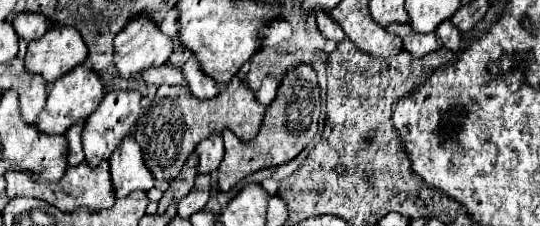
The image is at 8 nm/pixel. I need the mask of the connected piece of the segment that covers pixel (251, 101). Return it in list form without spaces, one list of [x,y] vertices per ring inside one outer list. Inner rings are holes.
[[[234,75],[230,79],[230,85],[226,85],[226,89],[212,99],[198,99],[190,93],[188,87],[182,85],[176,89],[176,95],[156,97],[150,103],[150,107],[140,115],[134,133],[136,143],[144,155],[144,163],[160,181],[172,181],[180,173],[186,157],[194,151],[196,143],[206,139],[210,133],[222,133],[224,129],[230,129],[242,141],[250,141],[258,133],[266,111],[266,107],[258,103],[248,83],[238,75]]]

